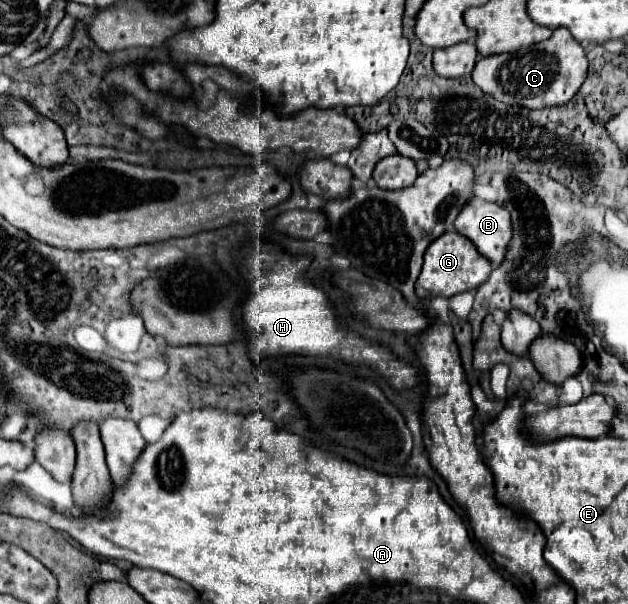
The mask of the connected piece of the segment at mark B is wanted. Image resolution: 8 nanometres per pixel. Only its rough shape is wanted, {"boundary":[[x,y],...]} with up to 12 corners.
{"boundary":[[473,197],[455,229],[499,265],[511,243],[511,215]]}

